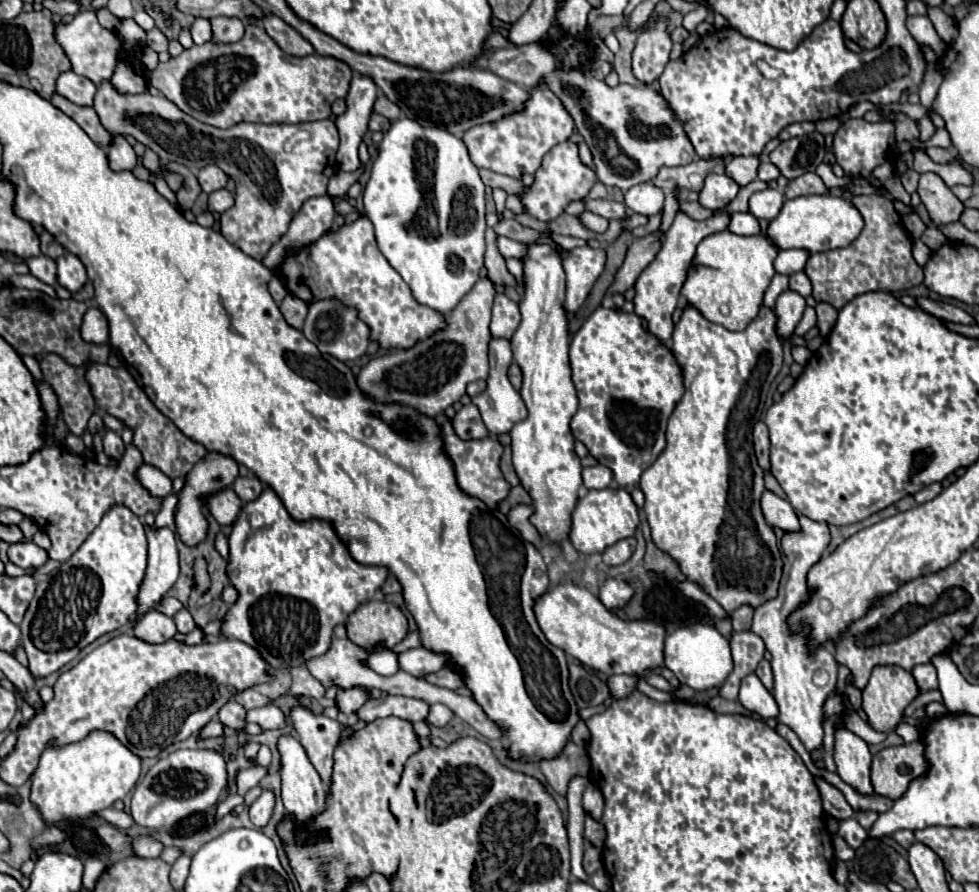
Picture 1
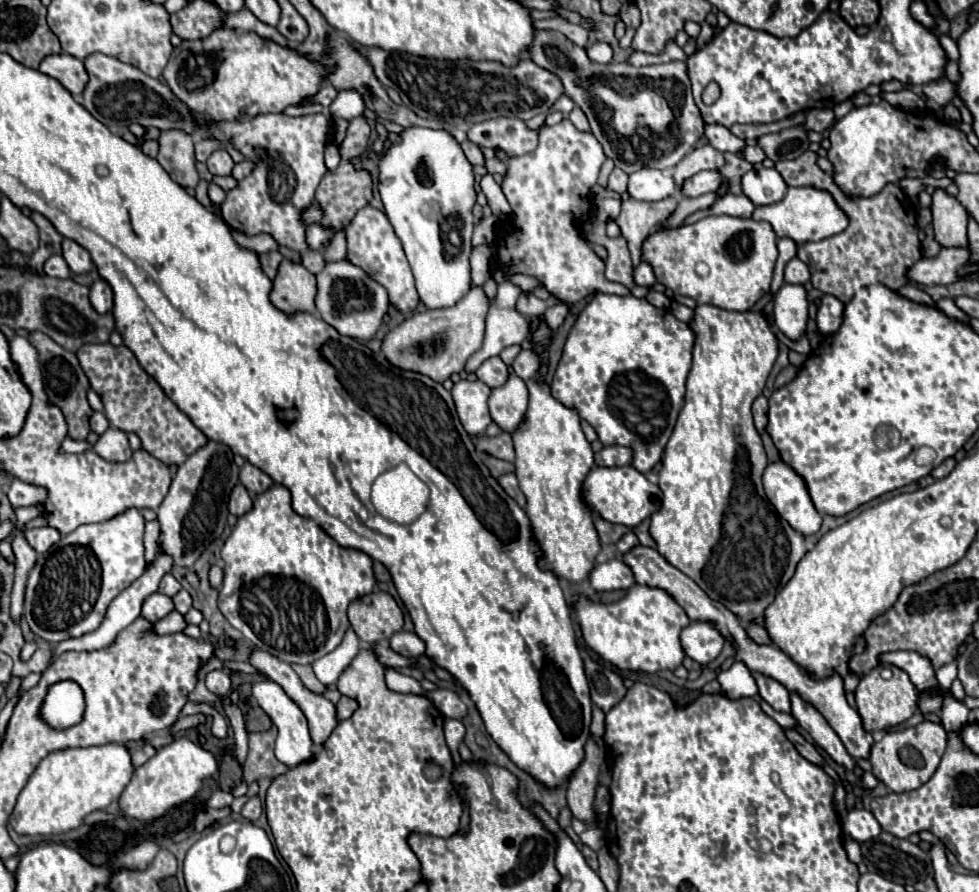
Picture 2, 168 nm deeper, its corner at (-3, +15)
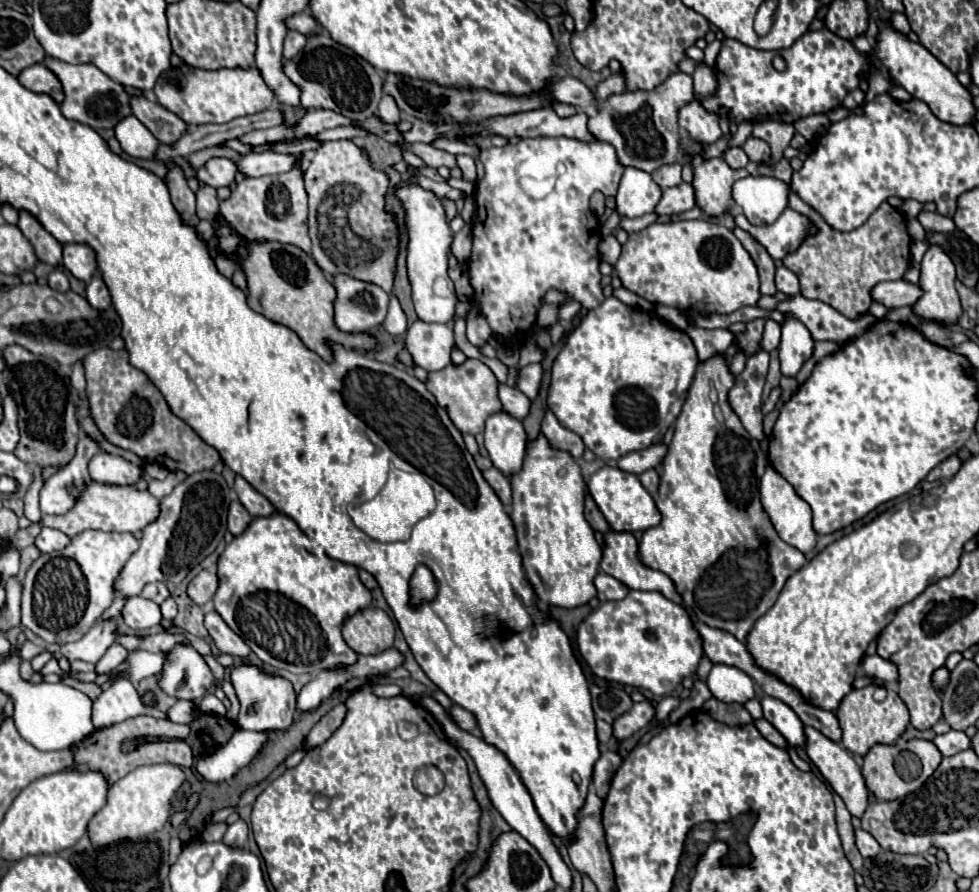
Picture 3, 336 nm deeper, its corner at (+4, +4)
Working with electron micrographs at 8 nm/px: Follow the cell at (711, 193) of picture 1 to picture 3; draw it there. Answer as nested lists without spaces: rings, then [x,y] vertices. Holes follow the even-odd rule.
[[[680,183],[676,187],[664,189],[662,199],[658,201],[654,213],[656,215],[672,215],[672,213],[684,213],[696,205],[694,201],[694,189],[688,183]]]

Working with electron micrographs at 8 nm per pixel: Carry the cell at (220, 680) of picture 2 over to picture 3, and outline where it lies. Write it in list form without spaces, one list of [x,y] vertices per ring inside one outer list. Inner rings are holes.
[[[176,643],[164,655],[158,687],[176,699],[202,699],[214,683],[214,675],[204,657],[192,647]]]

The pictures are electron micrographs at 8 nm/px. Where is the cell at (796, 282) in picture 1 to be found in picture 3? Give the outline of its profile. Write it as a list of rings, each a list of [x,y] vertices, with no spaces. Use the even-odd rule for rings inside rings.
[[[778,267],[776,269],[776,289],[782,291],[784,295],[798,295],[800,293],[800,285],[798,285],[798,277],[786,269],[786,267]]]

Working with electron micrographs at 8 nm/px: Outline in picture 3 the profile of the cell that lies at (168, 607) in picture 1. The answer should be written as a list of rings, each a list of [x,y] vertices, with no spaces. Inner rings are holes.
[[[156,581],[156,583],[148,583],[148,585],[142,589],[142,597],[150,599],[150,601],[154,601],[154,603],[162,603],[168,595],[170,595],[170,593],[168,593],[166,585],[160,583],[160,581]]]

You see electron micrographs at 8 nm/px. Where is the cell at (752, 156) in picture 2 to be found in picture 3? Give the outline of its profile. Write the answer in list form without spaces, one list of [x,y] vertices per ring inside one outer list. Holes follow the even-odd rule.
[[[730,147],[730,149],[724,153],[724,159],[726,159],[726,163],[728,163],[732,169],[740,169],[740,167],[746,167],[746,165],[748,165],[748,157],[746,157],[746,153],[744,153],[740,147]]]

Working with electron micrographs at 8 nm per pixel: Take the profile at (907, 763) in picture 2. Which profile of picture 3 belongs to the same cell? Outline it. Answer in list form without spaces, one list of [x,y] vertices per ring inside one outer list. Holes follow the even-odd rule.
[[[926,739],[898,741],[894,745],[874,745],[864,755],[862,775],[866,779],[866,787],[876,799],[892,801],[916,791],[936,771],[940,761],[942,761],[942,753],[932,741],[926,741]]]

